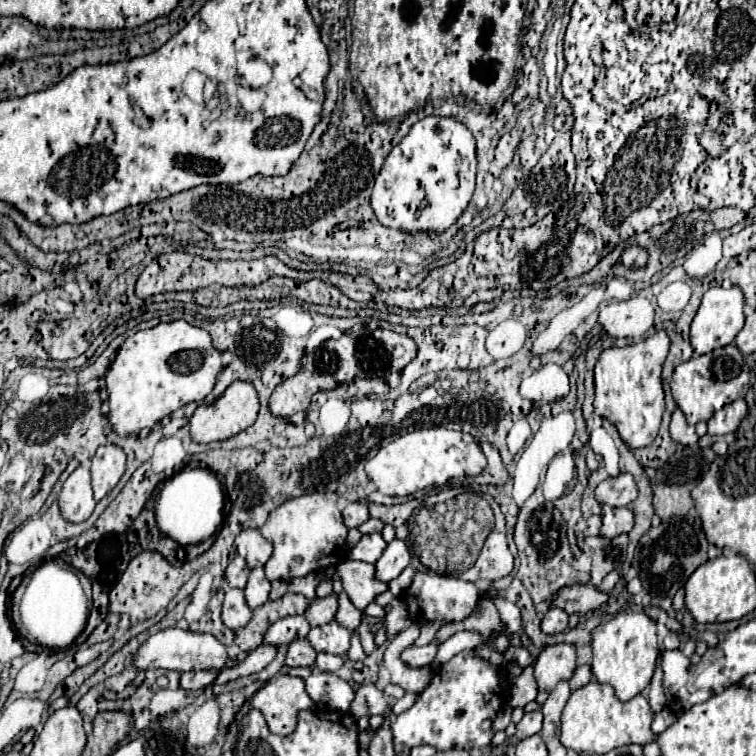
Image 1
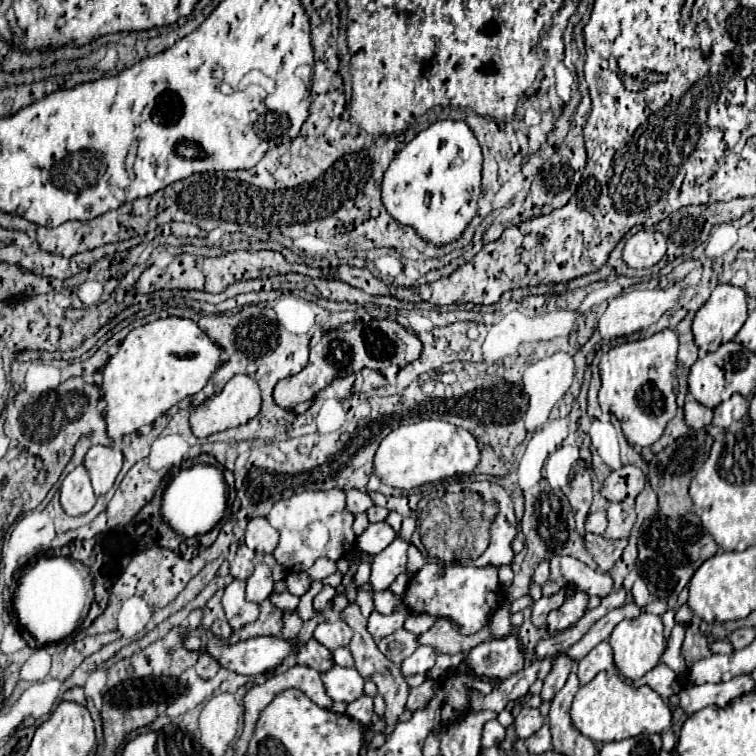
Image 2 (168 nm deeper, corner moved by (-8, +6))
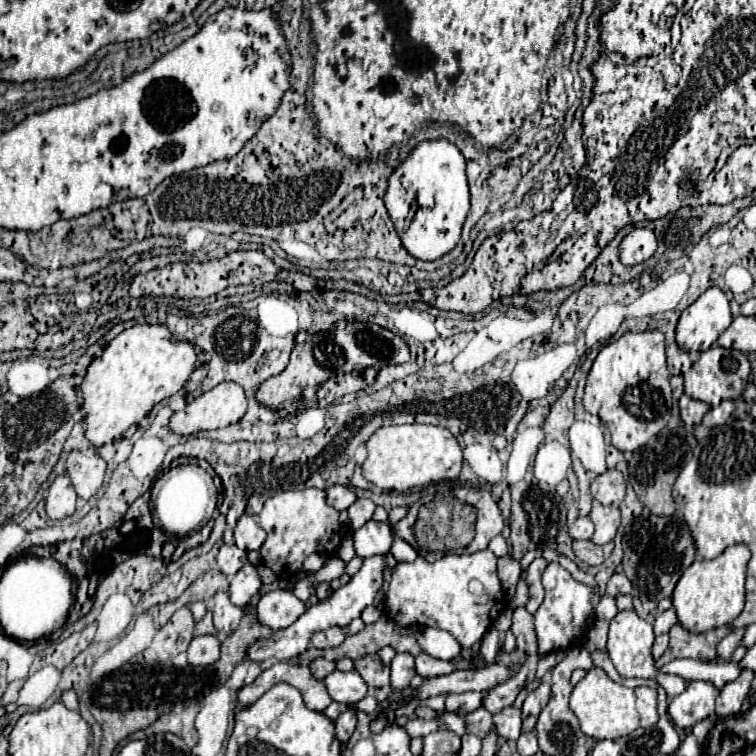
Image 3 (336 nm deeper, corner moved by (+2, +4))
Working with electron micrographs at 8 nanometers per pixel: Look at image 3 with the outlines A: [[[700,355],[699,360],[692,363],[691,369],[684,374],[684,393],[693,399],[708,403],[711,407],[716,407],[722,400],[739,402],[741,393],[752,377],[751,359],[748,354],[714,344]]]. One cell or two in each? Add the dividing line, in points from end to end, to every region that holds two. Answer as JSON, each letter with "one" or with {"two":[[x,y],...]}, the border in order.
{"A":"one"}

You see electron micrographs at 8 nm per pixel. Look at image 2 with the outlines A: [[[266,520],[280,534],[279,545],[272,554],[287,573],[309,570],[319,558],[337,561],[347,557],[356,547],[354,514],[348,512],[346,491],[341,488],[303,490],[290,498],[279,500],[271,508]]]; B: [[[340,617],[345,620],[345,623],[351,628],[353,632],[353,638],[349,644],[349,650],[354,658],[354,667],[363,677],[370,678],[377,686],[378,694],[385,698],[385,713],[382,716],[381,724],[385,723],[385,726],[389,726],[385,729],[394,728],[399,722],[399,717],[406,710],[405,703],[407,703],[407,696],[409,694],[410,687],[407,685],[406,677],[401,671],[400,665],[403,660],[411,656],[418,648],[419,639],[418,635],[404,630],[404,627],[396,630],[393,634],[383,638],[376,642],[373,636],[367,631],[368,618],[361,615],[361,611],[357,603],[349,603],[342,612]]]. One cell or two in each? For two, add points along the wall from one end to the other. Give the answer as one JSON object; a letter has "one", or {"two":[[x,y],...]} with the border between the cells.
{"A":"one","B":{"two":[[377,642],[376,646],[378,649],[388,659],[399,665]]}}

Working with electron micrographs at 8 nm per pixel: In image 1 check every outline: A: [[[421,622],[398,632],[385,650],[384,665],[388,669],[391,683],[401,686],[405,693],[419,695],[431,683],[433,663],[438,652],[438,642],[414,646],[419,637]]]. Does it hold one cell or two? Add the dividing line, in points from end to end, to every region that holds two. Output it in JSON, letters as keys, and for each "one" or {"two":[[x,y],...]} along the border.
{"A":{"two":[[412,645],[409,645],[400,654],[400,659],[413,668],[432,667]]}}

